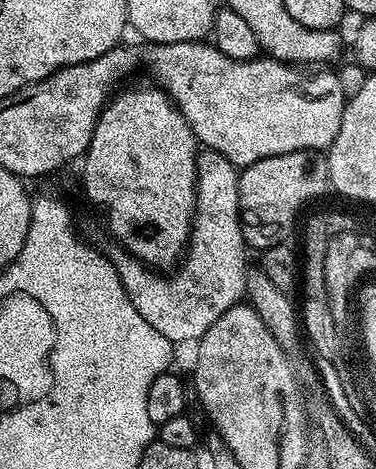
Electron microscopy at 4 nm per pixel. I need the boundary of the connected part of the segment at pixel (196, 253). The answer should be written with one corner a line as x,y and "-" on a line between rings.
204,149
199,154
195,220
189,239
189,256
184,257
181,265
174,271
174,273
176,272
175,278
168,281
157,278
153,275
156,273
153,273
143,263
134,261
127,256
123,256
121,260
118,259
119,275
129,300
133,300
133,308
137,308
137,312
141,312
143,319
147,323
153,324
153,328
157,328
157,332
161,332
161,336
165,336
172,344
198,343
203,334
209,332
211,325
222,314
229,312
229,308
240,305
244,301
247,293
249,247
243,240
243,223
239,220
239,176
240,171
237,167
216,150

